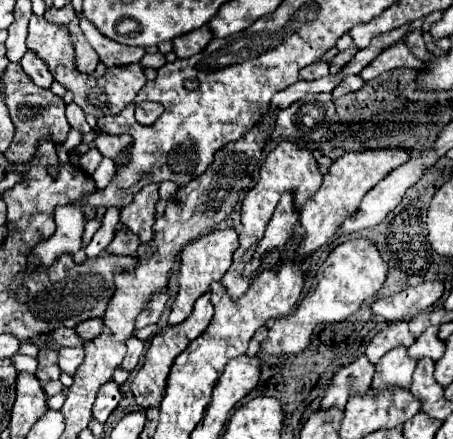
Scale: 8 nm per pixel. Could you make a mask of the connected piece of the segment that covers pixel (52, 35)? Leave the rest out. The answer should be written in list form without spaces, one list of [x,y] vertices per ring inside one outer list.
[[[32,16],[30,18],[26,46],[28,46],[28,50],[32,50],[36,56],[40,56],[48,64],[48,70],[52,72],[54,80],[58,84],[62,84],[66,90],[70,90],[74,94],[74,102],[86,114],[92,114],[94,118],[108,116],[108,114],[118,114],[126,104],[130,104],[136,98],[136,94],[140,92],[140,88],[146,82],[144,68],[142,68],[140,62],[106,68],[106,74],[100,76],[100,78],[94,78],[94,76],[78,72],[76,62],[74,62],[74,44],[70,40],[68,26],[50,24],[42,16]]]

